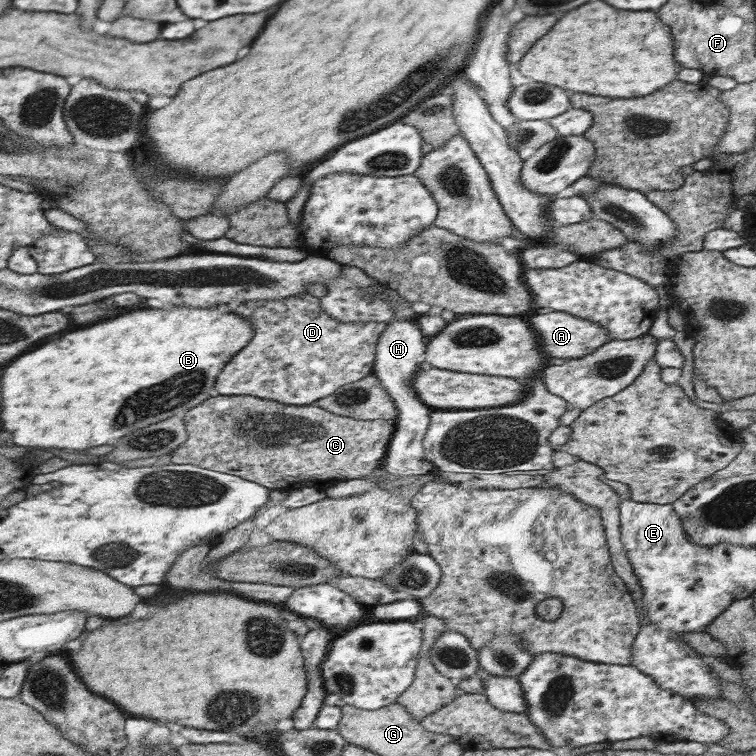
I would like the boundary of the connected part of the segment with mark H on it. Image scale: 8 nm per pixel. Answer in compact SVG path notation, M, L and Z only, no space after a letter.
M394 316L386 323L381 337L377 342L377 356L375 357L374 375L382 382L387 394L395 401L398 409L398 420L394 422L394 432L386 454L386 462L382 469L389 476L421 476L427 479L429 473L438 471L423 456L421 439L428 427L428 416L431 410L425 406L412 390L412 376L424 366L423 354L425 350L423 338L418 324L411 319L395 319Z

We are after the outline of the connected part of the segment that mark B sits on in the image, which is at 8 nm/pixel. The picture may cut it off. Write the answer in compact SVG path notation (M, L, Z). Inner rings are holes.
M173 305L169 308L137 308L135 312L123 313L123 316L117 316L113 320L89 326L89 328L81 328L75 332L69 332L69 336L65 334L59 340L49 342L45 348L39 346L37 350L25 354L23 358L17 358L9 368L7 374L3 378L3 404L1 404L1 420L5 424L5 430L11 432L15 436L15 444L19 446L37 446L37 448L71 448L71 450L87 450L95 448L95 446L103 446L117 441L117 438L123 438L127 434L151 426L158 422L165 421L168 418L180 415L185 417L188 410L195 408L205 402L209 398L209 390L214 388L217 376L233 357L237 356L237 352L241 352L243 348L252 340L254 336L254 328L246 319L234 314L232 309L225 312L223 308L217 305L212 307L188 307ZM173 378L173 386L159 386L165 384L167 380Z

